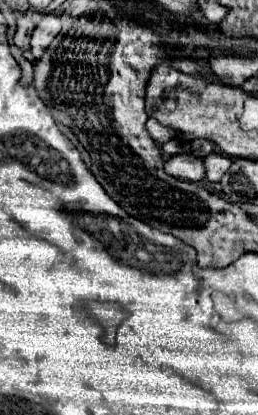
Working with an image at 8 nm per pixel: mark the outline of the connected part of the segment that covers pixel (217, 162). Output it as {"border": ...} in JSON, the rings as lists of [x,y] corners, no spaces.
{"border":[[[212,152],[204,158],[204,168],[206,168],[206,178],[210,182],[220,182],[220,178],[228,172],[232,160],[224,154],[218,154],[218,152]]]}

